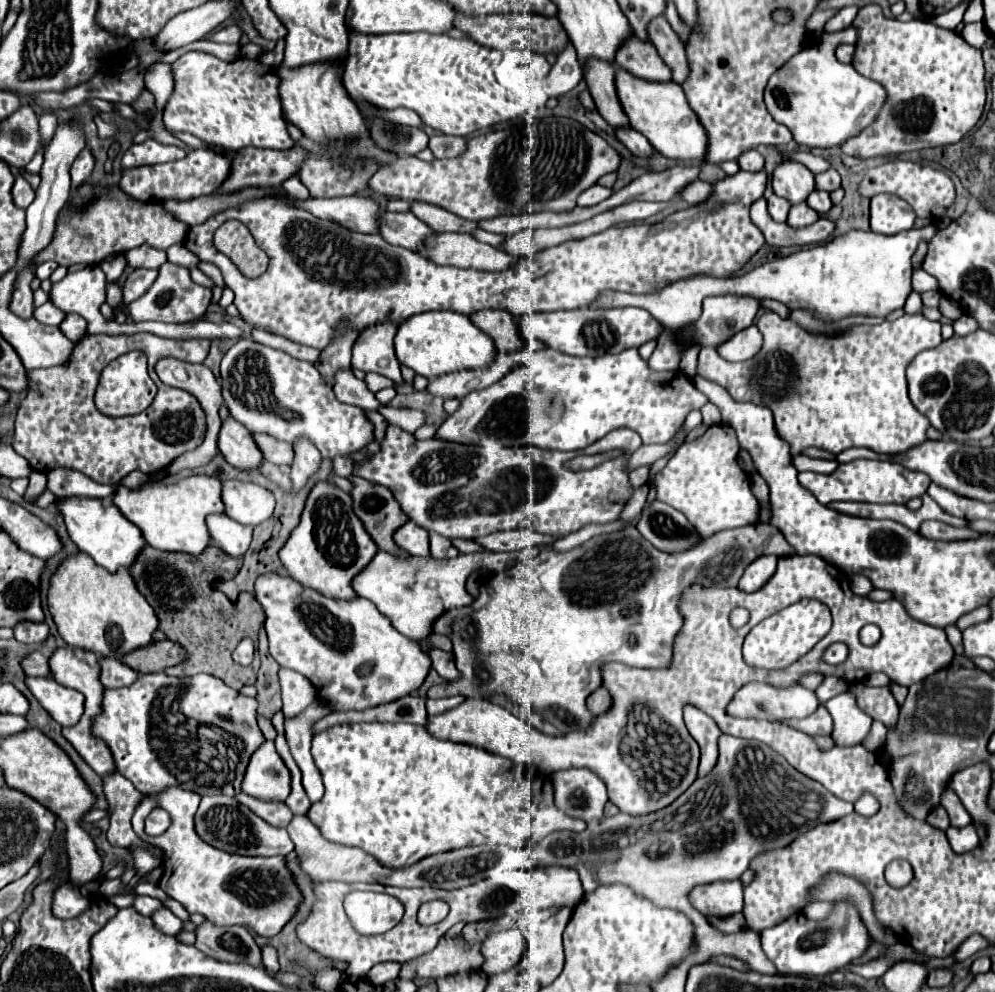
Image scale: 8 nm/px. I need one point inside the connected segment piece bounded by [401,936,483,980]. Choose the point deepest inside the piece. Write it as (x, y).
(450, 956)

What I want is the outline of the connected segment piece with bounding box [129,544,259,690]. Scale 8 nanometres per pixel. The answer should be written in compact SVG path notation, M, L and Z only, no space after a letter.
M209 544L203 554L189 556L185 552L163 552L151 546L145 546L137 560L131 564L129 572L145 596L145 600L153 606L159 618L159 630L165 632L167 640L177 642L185 648L187 660L173 668L165 668L169 676L195 676L199 672L221 678L227 686L239 690L247 684L255 682L259 670L259 656L255 654L253 664L239 666L231 660L231 652L241 642L243 636L257 638L259 626L251 626L251 612L255 608L247 608L249 592L243 592L237 602L231 602L223 592L219 592L217 582L233 578L241 568L241 558L227 556L221 548Z

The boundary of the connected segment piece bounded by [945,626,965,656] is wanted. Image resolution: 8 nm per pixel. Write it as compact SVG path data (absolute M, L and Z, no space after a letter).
M947 626L945 632L947 632L947 638L949 638L949 642L951 642L955 654L957 654L957 656L965 656L963 644L961 644L961 632L959 632L955 626Z

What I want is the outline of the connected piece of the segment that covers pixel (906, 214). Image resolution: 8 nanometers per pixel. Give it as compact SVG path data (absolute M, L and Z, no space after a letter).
M893 194L871 198L871 230L877 234L897 234L913 228L915 212Z

